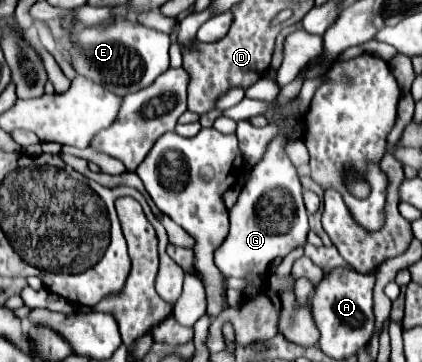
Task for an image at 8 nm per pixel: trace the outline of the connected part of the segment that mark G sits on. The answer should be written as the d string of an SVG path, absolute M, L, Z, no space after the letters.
M275 137L271 141L265 157L251 169L251 175L249 175L237 203L229 211L229 215L231 215L229 235L219 245L219 249L215 251L215 265L219 267L219 271L225 277L237 277L237 279L247 281L247 285L241 289L241 295L247 301L253 301L255 297L259 297L263 293L267 273L269 273L269 265L275 257L287 255L293 249L303 247L307 243L309 223L307 223L307 211L305 211L305 205L303 205L303 195L301 195L301 181L297 177L297 171L295 171L293 163L289 161L289 157L283 151L283 141L285 141L285 137Z

